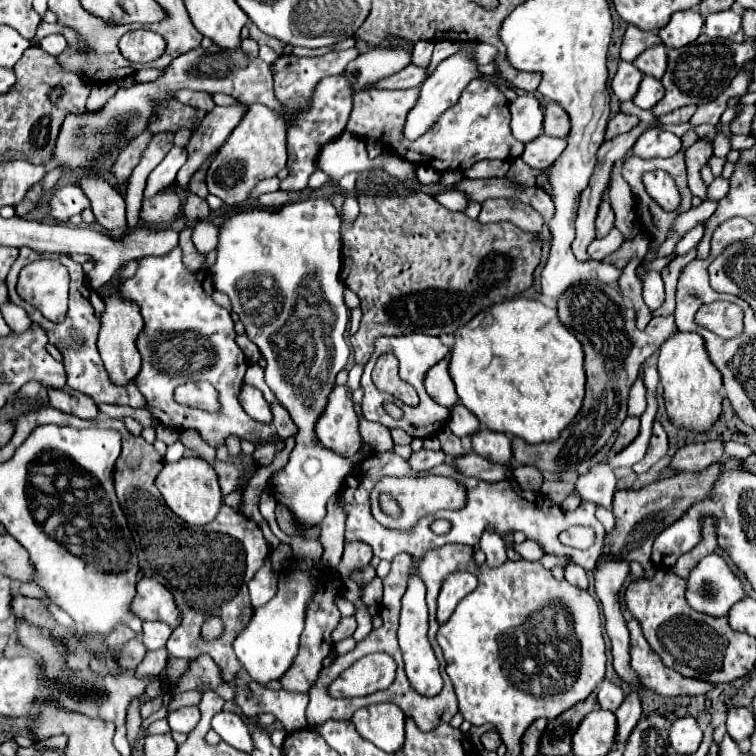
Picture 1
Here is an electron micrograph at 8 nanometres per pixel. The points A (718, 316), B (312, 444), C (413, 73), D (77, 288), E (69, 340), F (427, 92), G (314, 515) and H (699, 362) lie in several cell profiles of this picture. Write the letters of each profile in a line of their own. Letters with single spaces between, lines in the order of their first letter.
A
B G
C
D E
F
H

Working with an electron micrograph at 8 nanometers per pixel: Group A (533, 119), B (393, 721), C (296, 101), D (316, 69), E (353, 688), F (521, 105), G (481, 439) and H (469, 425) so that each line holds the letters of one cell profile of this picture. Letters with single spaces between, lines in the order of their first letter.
A F
B
C D
E
G
H

